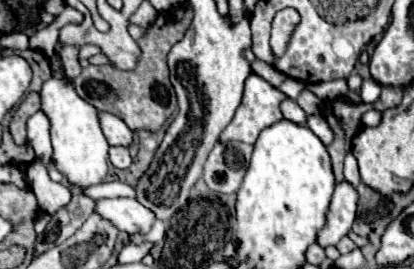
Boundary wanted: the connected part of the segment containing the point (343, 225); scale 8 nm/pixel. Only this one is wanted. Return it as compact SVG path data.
M344 180L336 184L326 216L326 228L322 228L318 234L320 246L336 244L340 242L342 236L350 232L352 222L356 218L356 202L358 202L358 192L354 190L354 186L350 186L350 182Z

